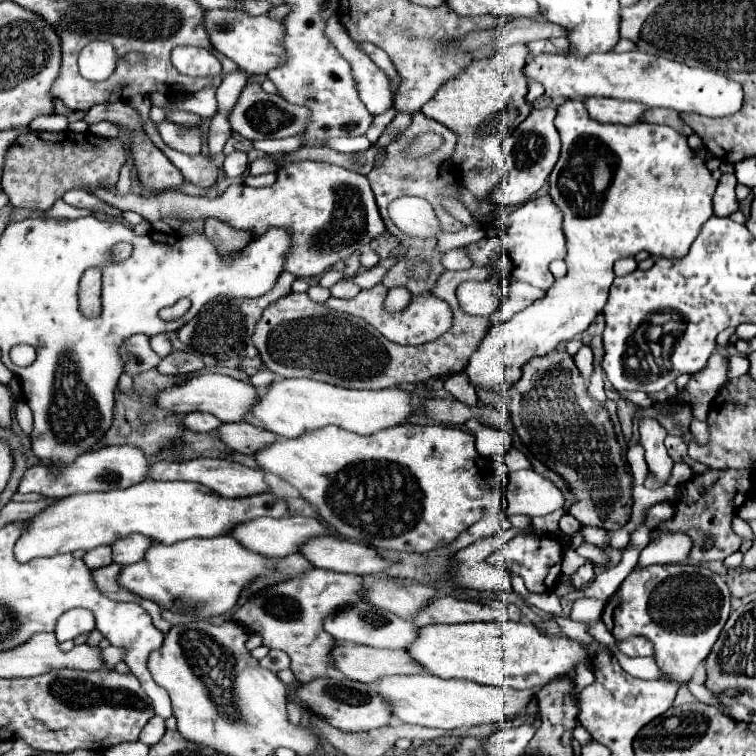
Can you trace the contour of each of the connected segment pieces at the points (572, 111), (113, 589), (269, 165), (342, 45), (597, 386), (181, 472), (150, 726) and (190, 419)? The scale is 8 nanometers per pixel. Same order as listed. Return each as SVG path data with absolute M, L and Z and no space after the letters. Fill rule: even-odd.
M569 99L565 101L563 105L559 105L557 109L557 117L555 117L555 127L561 135L561 141L563 141L563 147L561 147L561 157L553 169L553 173L549 175L549 187L551 187L551 199L555 201L555 205L561 209L563 213L563 231L565 231L565 237L567 237L567 255L565 255L565 261L567 261L567 275L563 279L557 279L553 283L551 289L547 289L545 297L541 297L539 301L535 301L533 305L525 307L523 311L515 313L511 321L499 325L499 327L493 327L489 329L489 333L483 337L479 349L471 355L471 361L465 369L465 373L469 375L471 383L473 385L483 385L491 391L501 391L505 385L513 385L519 377L521 377L521 367L535 355L545 355L549 351L553 351L559 343L563 341L569 341L573 339L575 335L583 333L597 317L599 311L603 311L605 303L607 303L607 295L609 295L609 287L615 279L615 273L613 273L613 263L621 257L633 257L637 255L639 251L649 251L651 255L655 257L685 257L685 253L689 251L691 243L695 241L697 233L701 231L701 227L705 225L705 221L713 215L713 193L715 193L715 187L717 187L717 179L711 177L711 171L718 170L721 164L721 160L713 158L708 160L705 165L705 161L701 157L695 155L695 151L689 147L687 143L687 137L681 135L679 131L675 131L673 127L669 125L653 125L653 123L639 123L639 125L631 125L631 127L625 127L625 125L603 125L599 121L595 121L589 111L585 109L585 103L583 99Z
M111 563L111 565L107 565L107 567L95 569L95 571L93 571L93 579L95 579L99 591L101 591L105 597L109 597L109 599L113 599L113 601L135 601L135 603L139 603L141 599L139 599L135 593L129 593L127 589L123 589L123 587L117 583L119 573L121 573L121 565Z
M267 157L255 159L255 161L249 165L249 173L251 173L251 175L261 175L261 173L269 173L269 171L277 171L277 165L273 165L273 161L269 161Z
M337 15L329 17L325 21L325 35L329 41L333 41L335 49L345 57L351 65L353 81L357 85L357 93L369 113L379 115L393 105L393 93L391 93L391 81L373 61L355 45L355 41L345 33L345 27L339 23Z
M595 361L593 363L594 372L590 379L590 385L588 387L588 393L590 396L595 398L600 402L604 402L606 400L606 395L604 391L604 375L603 370L600 365L595 365Z
M191 459L191 461L183 461L183 463L157 461L151 467L149 477L157 479L157 481L195 481L195 483L201 483L201 485L209 487L211 491L219 493L221 497L227 497L227 499L251 497L251 495L257 495L257 493L271 491L271 487L263 481L263 471L261 469L243 467L239 463L225 461L225 459Z
M155 715L148 721L145 727L143 727L139 735L139 741L148 746L152 746L162 739L165 731L165 719Z
M187 413L185 419L183 419L183 423L185 423L189 429L201 431L201 433L215 431L215 429L221 425L221 421L219 421L215 415L211 415L211 413Z

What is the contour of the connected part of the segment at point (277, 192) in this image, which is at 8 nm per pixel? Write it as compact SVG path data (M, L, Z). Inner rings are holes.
M293 161L281 165L277 181L271 187L255 189L245 185L231 185L221 197L189 197L181 191L167 191L159 195L119 195L117 189L91 189L105 203L121 211L137 211L147 221L157 221L165 215L175 219L207 219L217 217L231 227L251 231L253 239L261 237L271 227L283 227L291 233L291 253L285 259L285 271L295 277L317 277L333 267L337 261L351 257L355 251L369 247L373 239L383 235L385 225L375 205L369 179L355 171L315 161Z

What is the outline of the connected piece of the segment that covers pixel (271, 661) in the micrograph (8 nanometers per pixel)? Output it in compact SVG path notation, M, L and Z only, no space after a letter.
M269 651L267 657L263 657L259 661L263 667L269 667L273 673L279 673L283 669L289 669L289 657L283 653L283 651Z

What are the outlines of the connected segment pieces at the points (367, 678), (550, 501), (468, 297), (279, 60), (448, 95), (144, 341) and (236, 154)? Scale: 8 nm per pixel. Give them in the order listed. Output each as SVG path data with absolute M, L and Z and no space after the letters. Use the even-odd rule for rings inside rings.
M339 643L333 649L333 661L341 673L361 683L375 683L391 675L427 673L403 649L377 649L353 643Z
M513 471L507 483L507 507L511 515L547 515L565 507L563 491L535 471Z
M495 275L487 281L465 281L457 289L457 301L469 315L488 317L501 301L501 279Z
M213 9L205 13L205 27L209 31L215 49L233 59L239 65L239 69L247 71L249 75L267 75L269 69L281 67L285 63L285 49L281 49L285 27L283 23L273 21L267 15L249 17L241 11Z
M513 45L513 47L505 47L505 49L497 51L493 57L473 59L469 63L469 69L465 69L465 73L461 73L461 77L453 77L453 81L447 81L445 89L439 89L433 95L433 99L423 105L421 111L427 117L447 125L449 129L453 129L459 135L459 143L455 147L453 161L459 163L459 167L463 171L489 167L489 157L483 151L483 141L491 135L501 135L501 133L493 133L495 131L493 125L497 125L497 131L499 131L499 123L495 123L495 117L491 117L493 113L499 113L509 103L517 105L517 109L523 115L517 117L517 121L513 123L513 127L509 127L509 131L519 127L519 123L523 123L529 117L533 107L525 99L527 77L523 71L527 65L527 55L529 55L527 45Z
M141 333L123 341L121 359L123 359L125 373L129 373L131 377L153 369L161 361L157 357L157 353L153 353L153 349L149 345L149 337L141 335Z
M233 151L231 155L227 155L225 163L223 163L223 169L225 169L225 175L227 177L237 177L237 175L243 175L245 169L247 169L249 161L247 161L247 153L243 151Z

